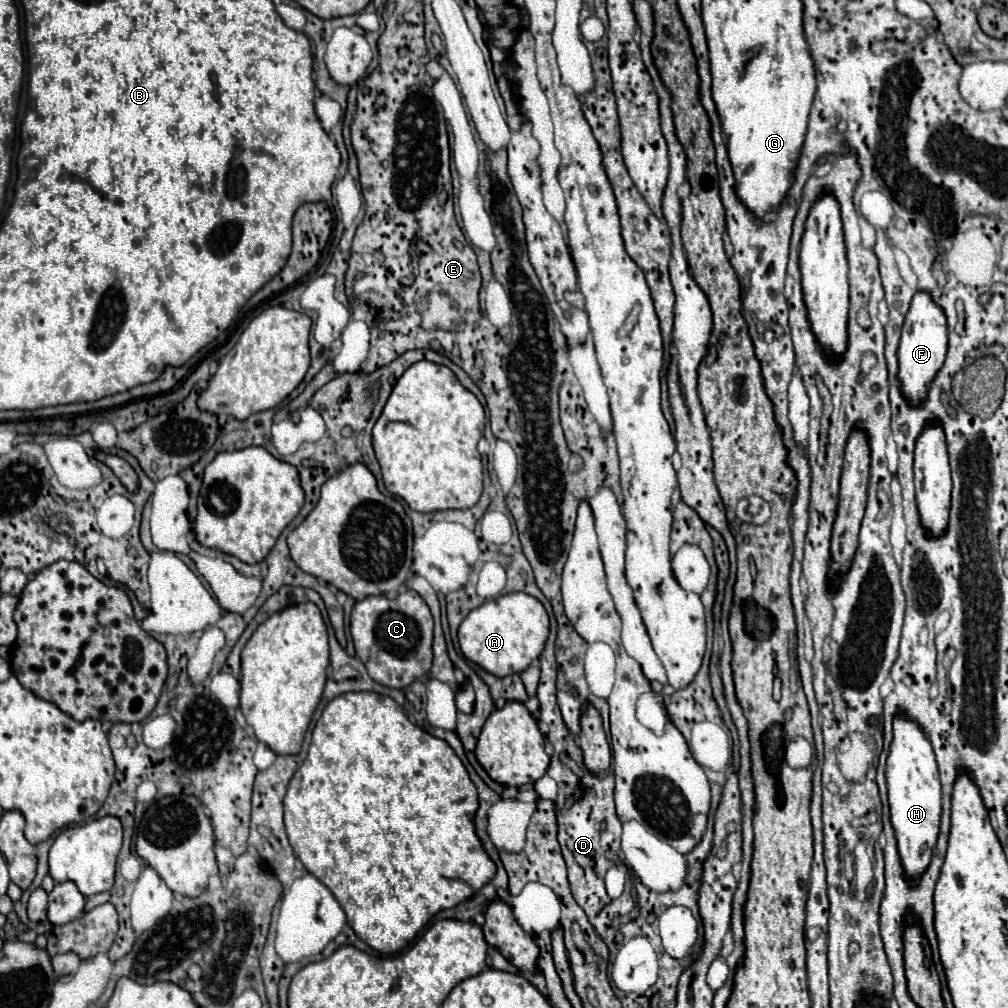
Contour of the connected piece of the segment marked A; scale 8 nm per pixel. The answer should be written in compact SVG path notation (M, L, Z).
M514 592L488 600L474 608L458 628L458 642L464 658L482 666L494 676L520 674L536 660L548 638L548 614L544 606L530 594Z

